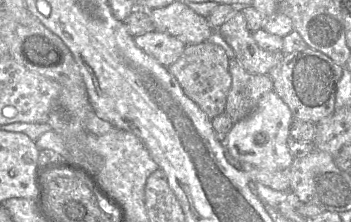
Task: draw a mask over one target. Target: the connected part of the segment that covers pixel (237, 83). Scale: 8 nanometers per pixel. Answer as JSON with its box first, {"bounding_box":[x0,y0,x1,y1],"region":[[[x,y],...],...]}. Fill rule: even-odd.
{"bounding_box":[225,57,274,123],"region":[[[235,57],[229,61],[229,72],[232,84],[227,96],[225,113],[236,123],[250,115],[260,98],[273,91],[274,86],[269,74],[249,73]]]}

